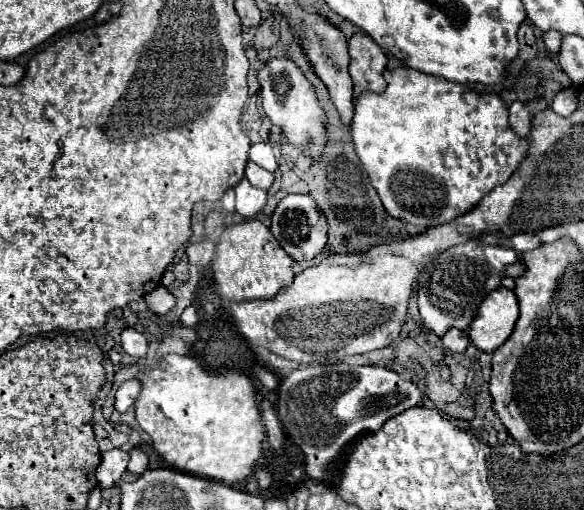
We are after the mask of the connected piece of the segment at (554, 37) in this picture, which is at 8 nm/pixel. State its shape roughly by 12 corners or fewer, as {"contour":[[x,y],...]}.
{"contour":[[551,30],[543,36],[549,52],[559,52],[563,34]]}

